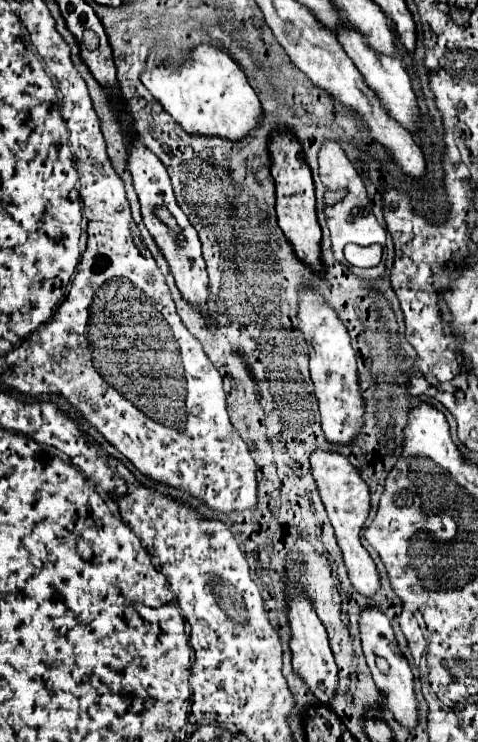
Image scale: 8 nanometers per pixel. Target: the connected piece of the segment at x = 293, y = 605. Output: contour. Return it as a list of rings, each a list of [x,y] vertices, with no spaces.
[[[296,589],[292,601],[290,601],[290,629],[292,629],[292,641],[290,641],[290,649],[292,649],[292,665],[296,675],[302,677],[302,681],[308,685],[308,689],[316,695],[318,703],[328,705],[334,697],[336,697],[336,689],[338,689],[338,669],[334,663],[334,655],[330,651],[328,645],[328,635],[326,629],[322,627],[320,619],[314,615],[314,607],[310,607],[310,601],[306,599],[306,595],[302,595],[300,589]]]

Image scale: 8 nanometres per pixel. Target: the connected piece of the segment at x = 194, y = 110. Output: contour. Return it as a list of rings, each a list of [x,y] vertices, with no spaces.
[[[198,45],[178,71],[156,67],[142,75],[142,83],[164,111],[170,113],[172,119],[190,135],[220,137],[230,143],[238,143],[262,123],[262,105],[258,95],[248,85],[244,71],[218,47]]]

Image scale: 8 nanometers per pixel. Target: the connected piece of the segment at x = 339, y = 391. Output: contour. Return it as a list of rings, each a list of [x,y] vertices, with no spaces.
[[[310,289],[300,295],[300,311],[298,311],[300,327],[310,351],[310,375],[316,387],[316,399],[320,405],[322,431],[328,443],[336,445],[354,445],[354,439],[360,435],[364,427],[366,401],[360,393],[358,369],[356,369],[356,353],[350,347],[350,337],[336,311],[332,311],[324,299]]]

